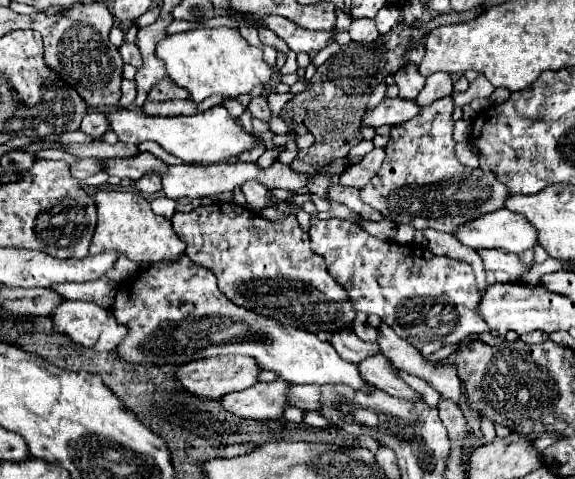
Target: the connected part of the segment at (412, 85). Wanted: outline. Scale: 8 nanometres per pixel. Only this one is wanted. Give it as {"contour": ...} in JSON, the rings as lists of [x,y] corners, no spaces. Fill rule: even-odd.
{"contour":[[[405,64],[401,70],[395,72],[395,82],[399,86],[399,96],[401,98],[411,98],[415,100],[421,88],[425,86],[425,76],[419,72],[415,64]]]}

